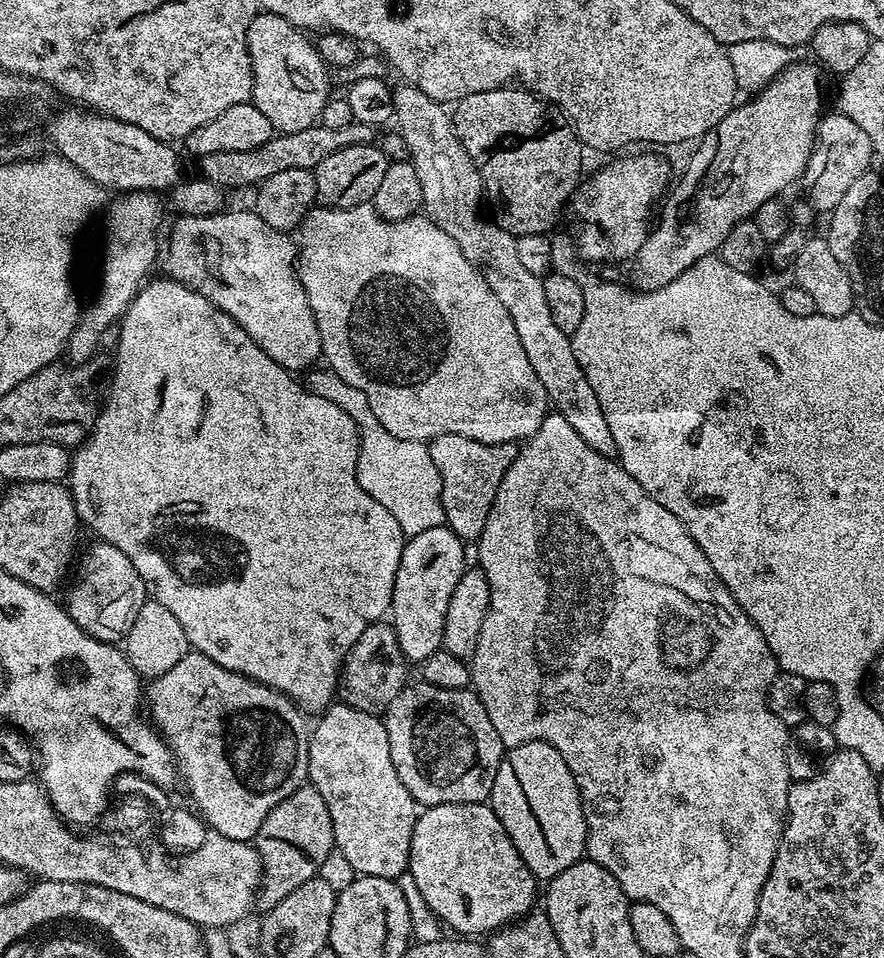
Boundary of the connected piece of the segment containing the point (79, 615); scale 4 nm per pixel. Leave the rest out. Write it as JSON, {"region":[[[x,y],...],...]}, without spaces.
{"region":[[[95,543],[85,552],[83,549],[79,553],[74,575],[71,577],[72,589],[68,592],[68,600],[66,599],[68,618],[78,622],[81,632],[107,644],[116,644],[123,641],[130,626],[134,626],[138,610],[142,610],[146,599],[144,579],[140,577],[138,570],[134,570],[134,562],[130,562],[130,558],[126,558],[126,554],[118,550],[118,546]]]}

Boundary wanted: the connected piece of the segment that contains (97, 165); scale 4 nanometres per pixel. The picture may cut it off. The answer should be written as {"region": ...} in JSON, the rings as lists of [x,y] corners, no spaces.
{"region":[[[84,106],[70,107],[74,108],[66,109],[48,128],[53,142],[56,143],[55,151],[66,157],[74,166],[78,166],[78,170],[82,170],[82,174],[89,176],[101,188],[105,190],[113,188],[111,191],[116,194],[151,191],[164,194],[180,183],[182,179],[180,156],[172,149],[175,147],[171,143],[146,134],[146,130],[142,130],[130,122],[116,120],[112,116],[103,115]]]}

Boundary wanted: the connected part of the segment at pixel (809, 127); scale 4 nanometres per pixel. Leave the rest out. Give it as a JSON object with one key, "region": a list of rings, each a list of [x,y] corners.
{"region":[[[793,62],[781,70],[765,88],[745,99],[748,100],[745,104],[744,101],[737,103],[730,114],[722,118],[722,122],[714,130],[716,149],[707,161],[710,170],[698,180],[700,189],[697,190],[696,197],[691,200],[688,193],[673,191],[663,201],[664,213],[660,216],[660,225],[657,228],[655,225],[649,231],[646,242],[636,251],[636,269],[632,272],[631,284],[633,289],[641,292],[658,290],[702,258],[719,253],[726,234],[730,234],[730,230],[734,230],[738,222],[754,217],[763,203],[777,199],[784,194],[780,192],[786,191],[795,180],[797,183],[803,177],[804,167],[814,146],[816,128],[820,125],[820,107],[824,104],[820,97],[820,75],[821,69],[815,63]]]}

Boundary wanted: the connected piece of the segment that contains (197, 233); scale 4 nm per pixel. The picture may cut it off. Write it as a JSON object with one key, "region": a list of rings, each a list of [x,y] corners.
{"region":[[[225,210],[209,216],[182,216],[175,221],[172,233],[168,236],[168,264],[172,267],[171,279],[186,285],[190,290],[202,294],[218,310],[230,314],[274,362],[293,374],[311,369],[321,359],[320,335],[310,310],[310,302],[296,276],[297,245],[287,232],[266,226],[255,210],[231,212]]]}

